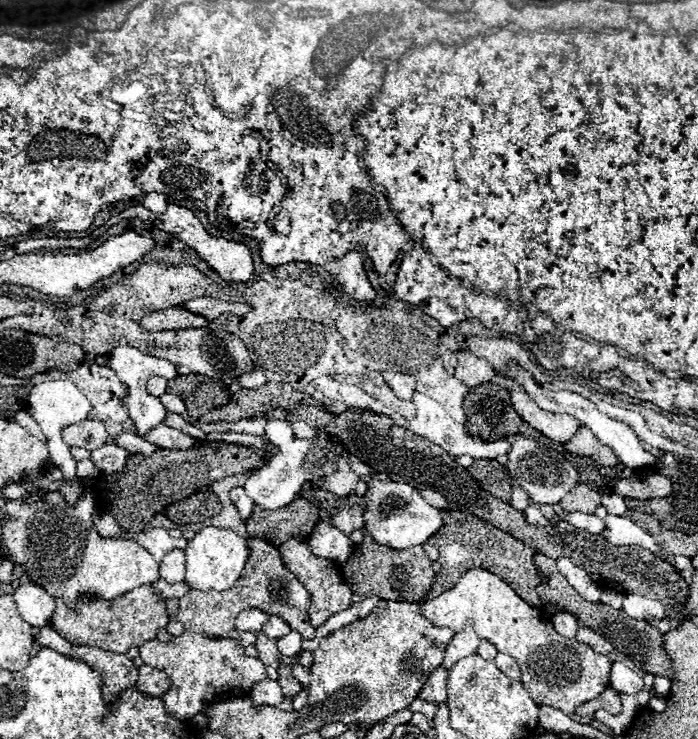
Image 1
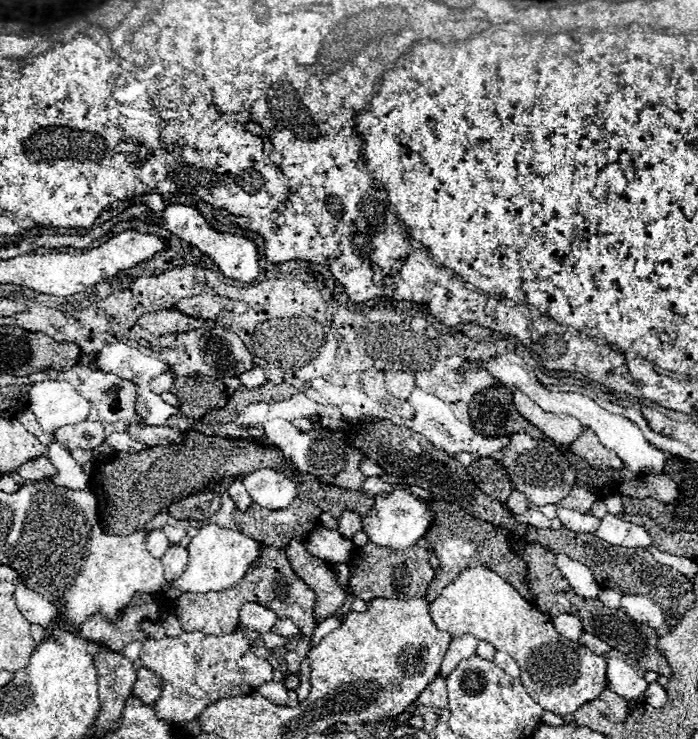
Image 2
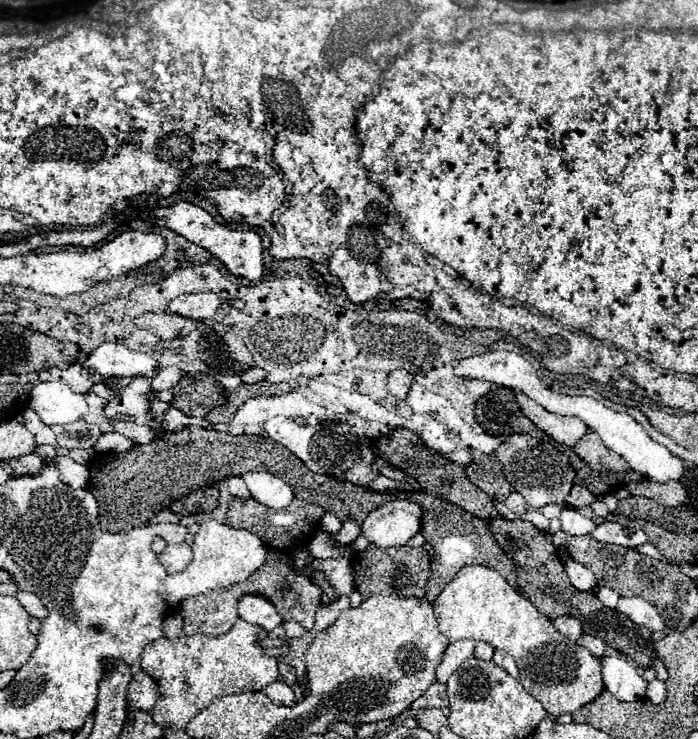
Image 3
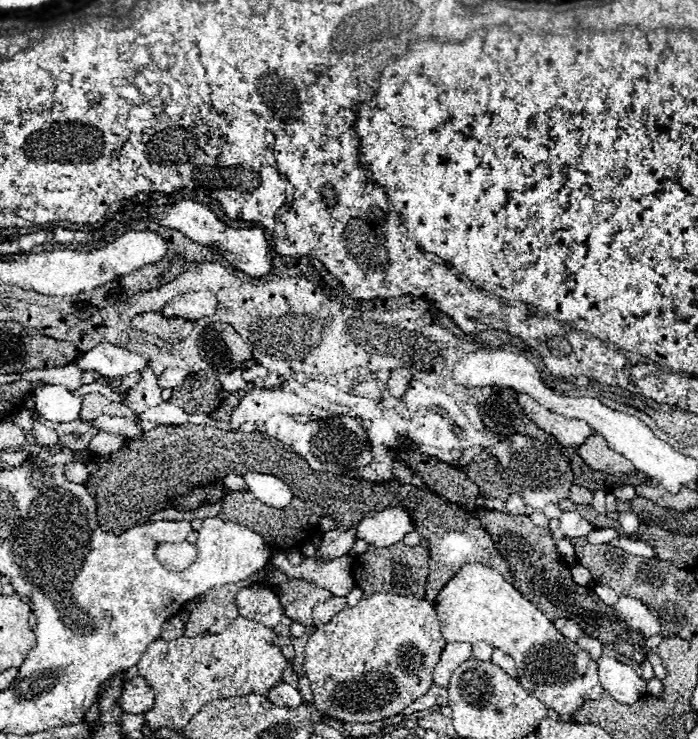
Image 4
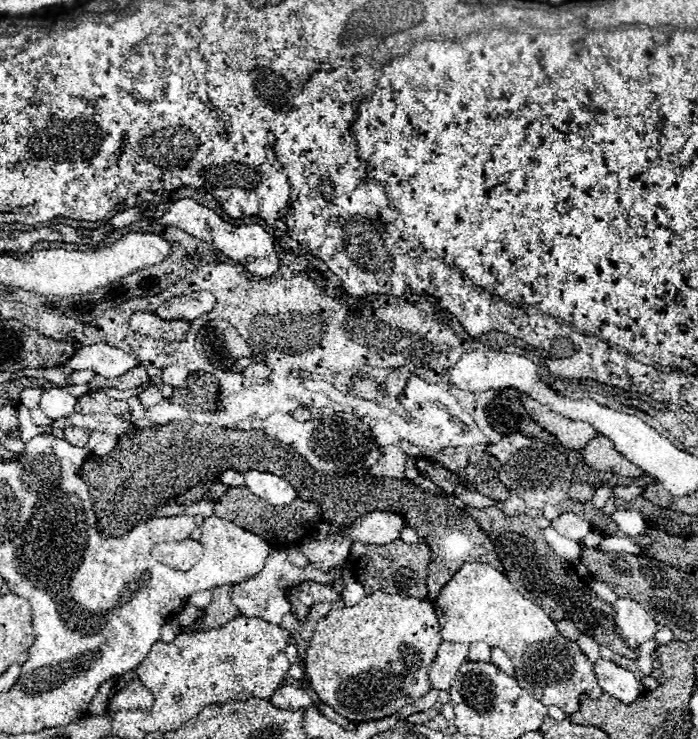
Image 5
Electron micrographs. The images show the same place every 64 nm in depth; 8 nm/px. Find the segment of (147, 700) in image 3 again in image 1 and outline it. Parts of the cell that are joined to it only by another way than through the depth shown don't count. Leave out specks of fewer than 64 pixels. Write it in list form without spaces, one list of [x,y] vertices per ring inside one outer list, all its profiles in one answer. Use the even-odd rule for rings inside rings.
[[[144,664],[140,668],[140,676],[138,676],[136,686],[140,692],[144,692],[148,696],[164,696],[170,688],[170,678],[166,672]]]

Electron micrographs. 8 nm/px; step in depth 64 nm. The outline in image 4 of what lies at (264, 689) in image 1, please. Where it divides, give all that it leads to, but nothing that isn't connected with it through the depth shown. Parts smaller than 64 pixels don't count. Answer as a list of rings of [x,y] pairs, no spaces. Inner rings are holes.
[[[280,682],[278,686],[274,686],[270,692],[268,692],[268,700],[276,706],[282,706],[282,708],[296,708],[302,704],[302,696],[300,692],[290,686],[290,684],[284,684]]]

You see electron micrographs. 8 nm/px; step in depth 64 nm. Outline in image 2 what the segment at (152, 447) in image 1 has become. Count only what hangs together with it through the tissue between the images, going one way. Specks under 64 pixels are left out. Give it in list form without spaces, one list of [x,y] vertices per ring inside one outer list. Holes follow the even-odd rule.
[[[114,432],[114,434],[110,434],[110,436],[104,440],[104,444],[106,444],[106,446],[112,446],[112,448],[116,448],[116,450],[148,450],[146,444],[134,440],[134,438],[132,438],[130,434],[126,434],[126,432]]]

